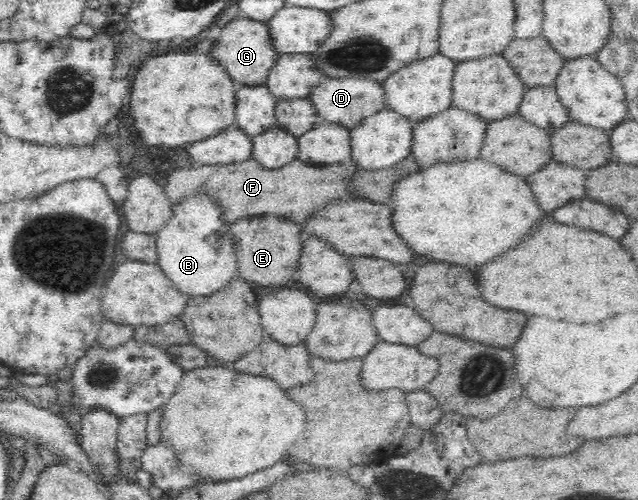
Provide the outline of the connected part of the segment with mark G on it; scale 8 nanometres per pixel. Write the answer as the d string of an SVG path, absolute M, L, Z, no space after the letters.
M235 17L222 27L221 35L212 46L210 55L218 61L218 65L226 69L226 73L232 77L237 87L243 87L264 84L279 54L271 45L265 22Z

